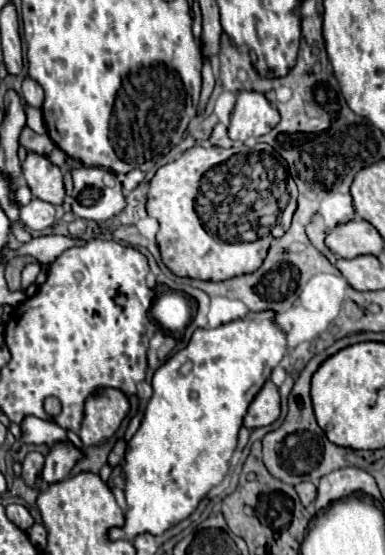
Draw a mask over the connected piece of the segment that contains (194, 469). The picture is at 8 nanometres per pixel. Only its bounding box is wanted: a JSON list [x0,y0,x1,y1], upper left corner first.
[108,311,286,539]

